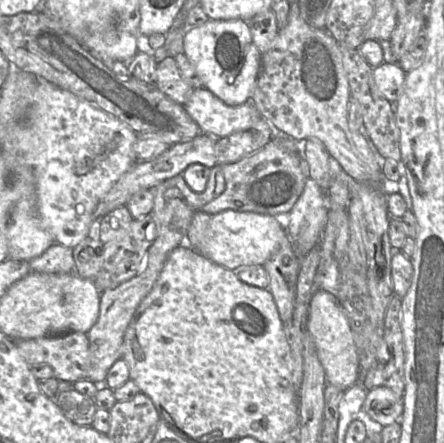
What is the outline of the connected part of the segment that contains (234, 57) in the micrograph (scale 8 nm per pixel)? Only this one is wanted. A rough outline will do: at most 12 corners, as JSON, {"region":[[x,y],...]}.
{"region":[[247,21],[189,28],[183,50],[203,88],[251,101],[262,54]]}

